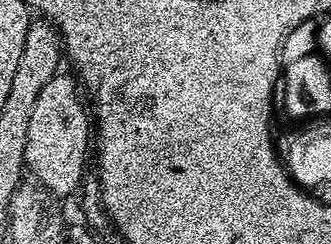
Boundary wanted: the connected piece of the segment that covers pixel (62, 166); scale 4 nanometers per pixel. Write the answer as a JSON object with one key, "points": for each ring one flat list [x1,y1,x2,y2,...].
{"points":[[59,73,43,85,27,129,25,166,28,174,54,197,76,193,85,175,85,154,91,151,91,115,83,102,78,80,69,75]]}

